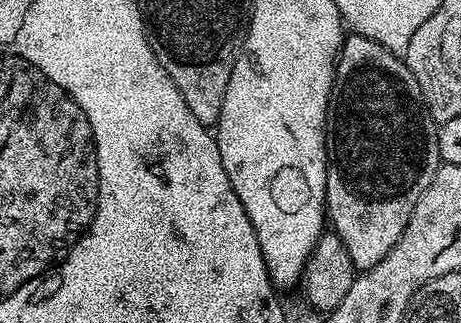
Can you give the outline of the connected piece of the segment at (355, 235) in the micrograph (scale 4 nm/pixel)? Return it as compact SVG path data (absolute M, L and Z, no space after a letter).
M349 34L342 39L341 52L337 55L337 73L333 76L333 91L327 121L329 165L327 166L327 186L325 187L325 211L328 223L340 236L343 244L347 246L347 254L351 254L354 269L374 268L379 262L383 262L383 258L387 258L387 254L395 246L395 242L399 242L403 230L407 230L407 222L411 218L419 198L423 198L423 190L427 190L427 186L431 186L431 178L435 178L435 174L441 169L443 163L439 154L438 127L437 121L430 116L425 101L421 99L419 82L415 82L415 74L411 74L411 70L398 53L379 46L379 42L366 36Z

